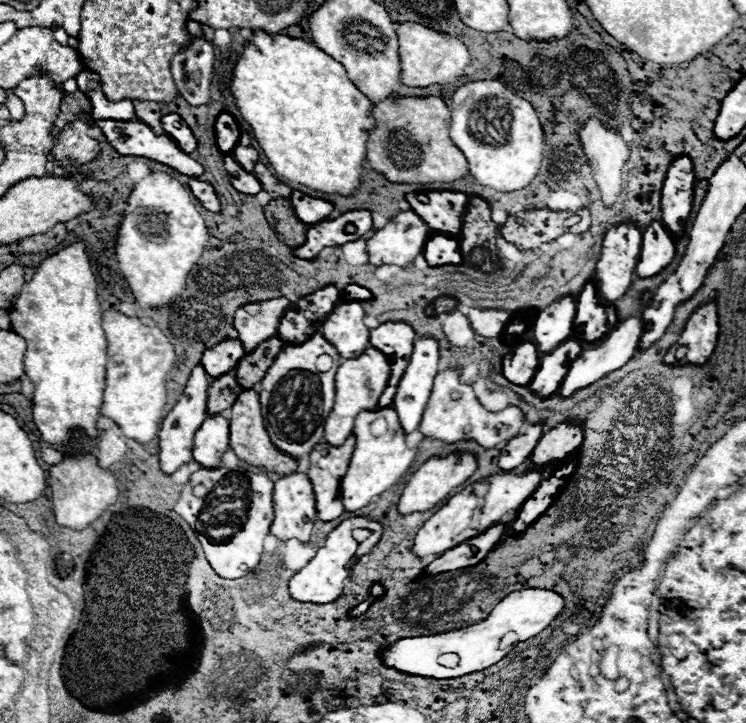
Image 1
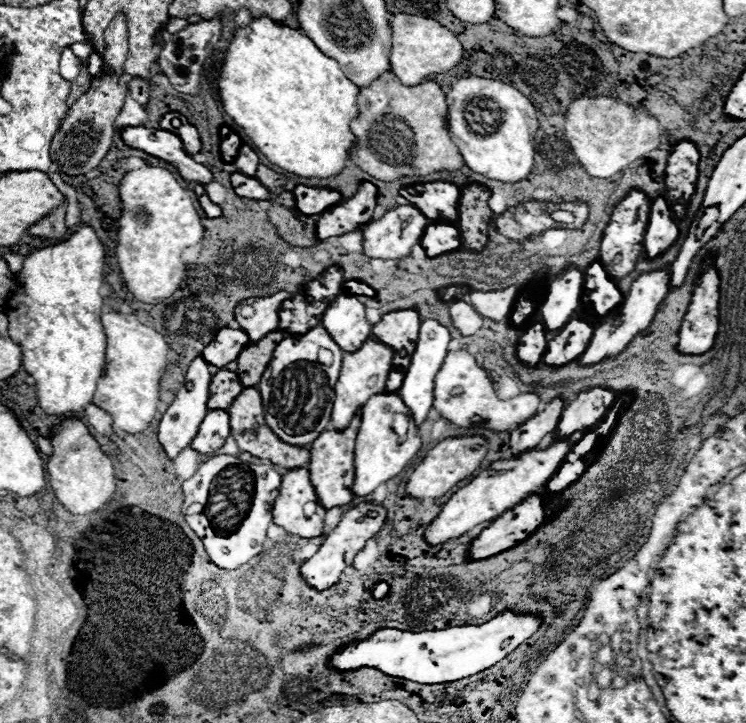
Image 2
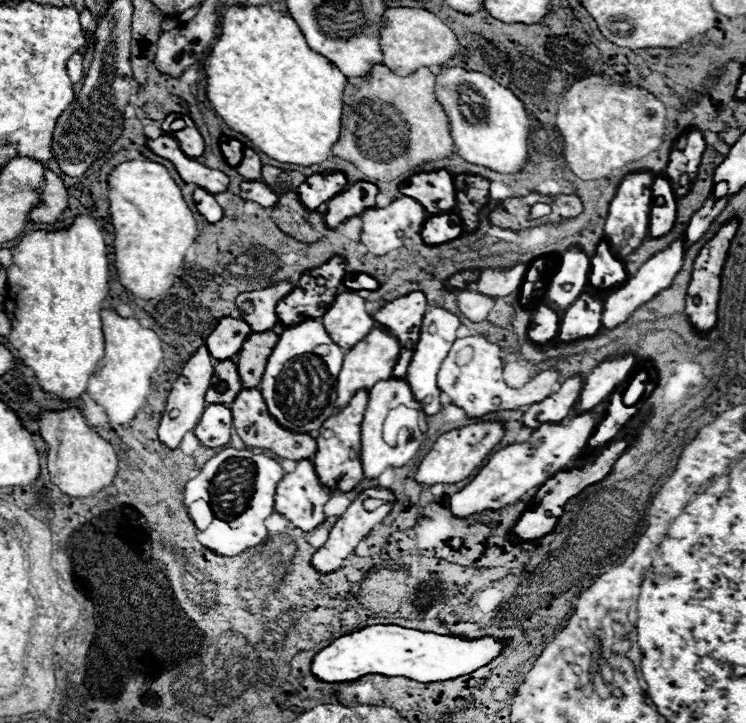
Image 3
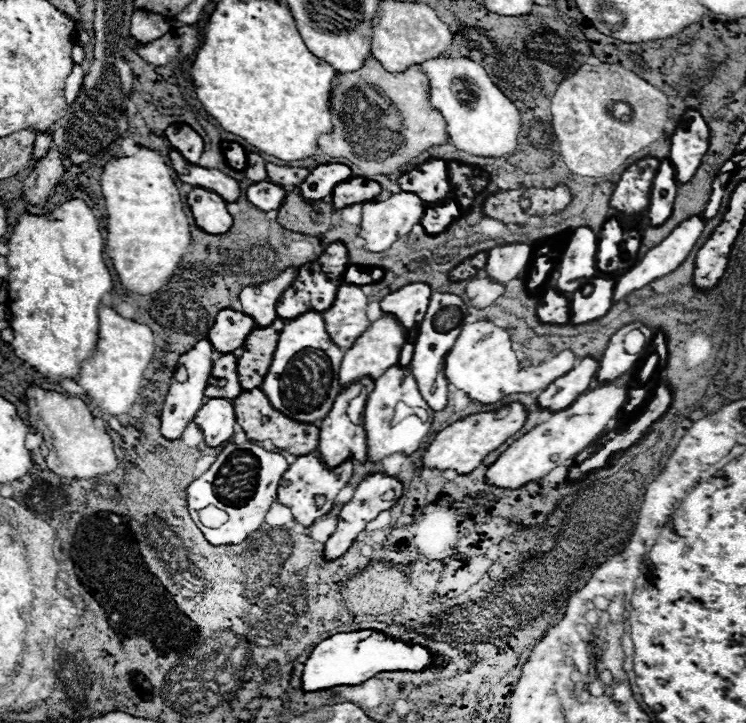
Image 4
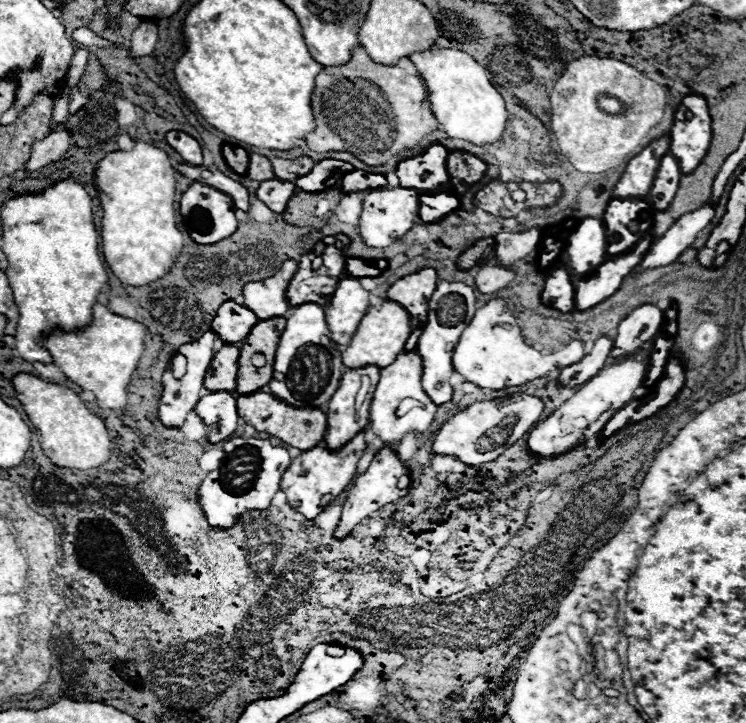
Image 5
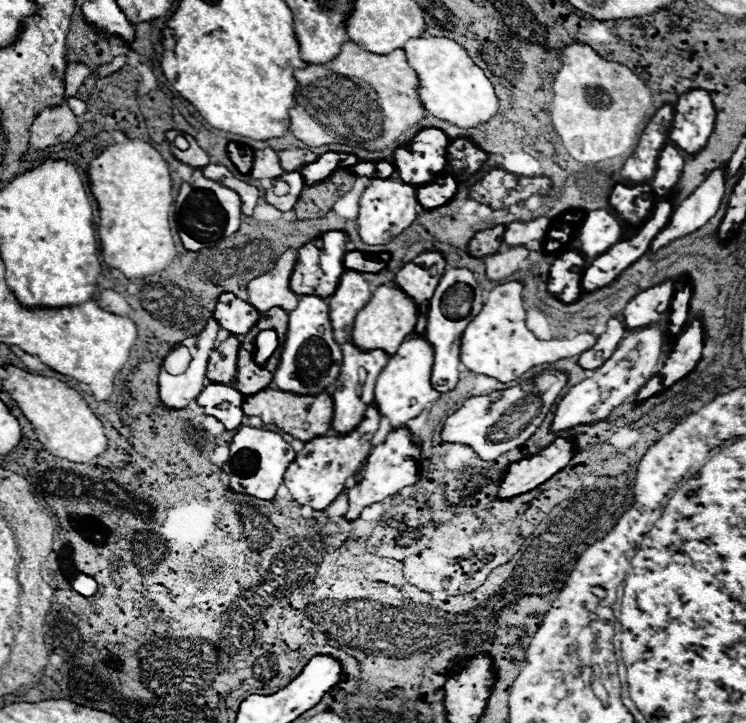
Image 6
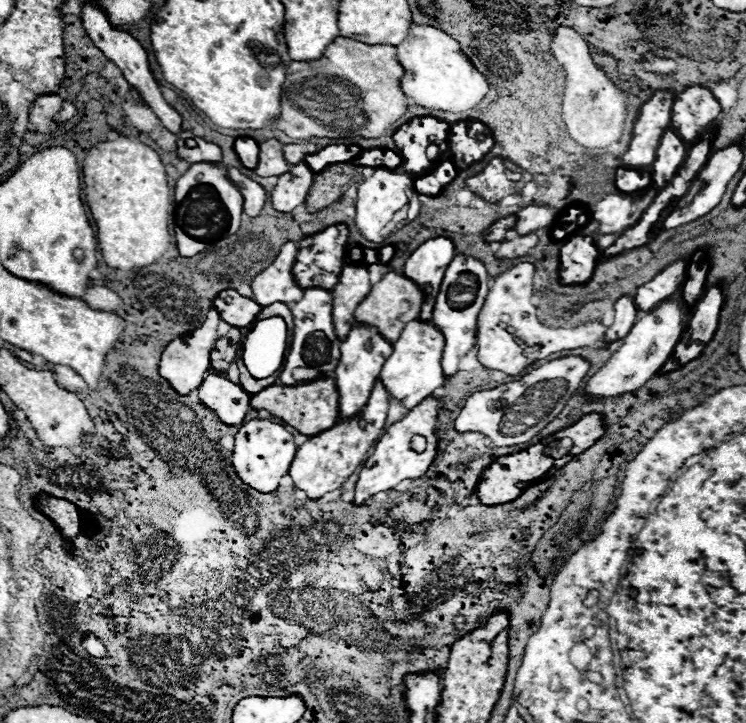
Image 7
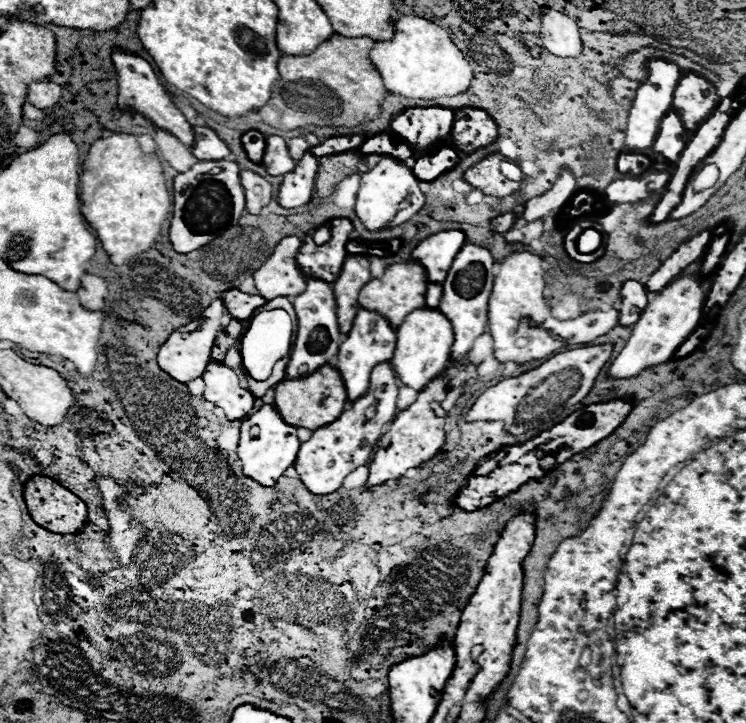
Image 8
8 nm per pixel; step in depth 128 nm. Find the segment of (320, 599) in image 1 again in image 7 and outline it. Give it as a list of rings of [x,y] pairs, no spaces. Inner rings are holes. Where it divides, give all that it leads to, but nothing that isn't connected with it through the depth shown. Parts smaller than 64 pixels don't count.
[[[430,396],[428,400],[424,400],[422,404],[412,408],[400,422],[386,428],[386,434],[376,444],[374,454],[366,460],[366,464],[360,470],[360,476],[358,476],[358,482],[354,488],[354,504],[356,506],[364,504],[368,498],[372,498],[378,492],[396,488],[396,484],[400,484],[406,478],[414,480],[414,478],[420,478],[426,474],[428,466],[432,464],[432,460],[436,456],[436,436],[434,436],[434,422],[436,422],[436,414],[438,414],[436,406],[438,406],[436,400]],[[416,434],[426,438],[424,452],[412,452],[412,448],[410,448],[410,442]]]

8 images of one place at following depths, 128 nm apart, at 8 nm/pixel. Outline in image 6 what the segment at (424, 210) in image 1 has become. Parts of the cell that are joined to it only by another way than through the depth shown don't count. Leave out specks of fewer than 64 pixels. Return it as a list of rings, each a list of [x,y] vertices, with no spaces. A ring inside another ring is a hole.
[[[426,128],[408,146],[394,150],[394,168],[406,184],[428,184],[438,178],[446,166],[446,148],[450,140],[442,130]]]

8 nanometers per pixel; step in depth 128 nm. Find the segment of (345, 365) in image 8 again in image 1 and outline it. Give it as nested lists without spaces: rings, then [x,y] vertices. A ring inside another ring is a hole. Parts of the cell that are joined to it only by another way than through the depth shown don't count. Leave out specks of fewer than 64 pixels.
[[[350,436],[338,448],[322,442],[310,454],[308,478],[314,486],[316,512],[318,512],[316,518],[322,522],[330,522],[344,512],[338,494],[340,494],[340,480],[348,470],[352,452],[354,452],[354,436]]]

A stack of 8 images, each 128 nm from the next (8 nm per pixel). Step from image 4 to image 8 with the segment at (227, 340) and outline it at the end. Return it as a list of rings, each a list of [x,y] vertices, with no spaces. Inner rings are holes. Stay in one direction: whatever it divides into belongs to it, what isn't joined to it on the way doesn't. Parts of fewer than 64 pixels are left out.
[[[236,288],[222,292],[220,298],[222,298],[224,306],[228,308],[230,316],[236,318],[236,320],[248,320],[248,318],[252,316],[252,312],[254,312],[258,306],[266,304],[264,298],[254,296],[254,294],[244,294],[244,292],[236,290]]]

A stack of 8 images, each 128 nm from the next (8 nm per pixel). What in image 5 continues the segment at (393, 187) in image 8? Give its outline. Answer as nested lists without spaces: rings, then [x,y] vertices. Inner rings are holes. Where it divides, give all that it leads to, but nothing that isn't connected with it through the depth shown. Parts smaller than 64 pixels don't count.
[[[378,188],[364,196],[364,208],[360,214],[360,236],[366,246],[372,248],[386,248],[400,236],[404,236],[412,224],[418,220],[420,208],[420,194],[412,188]]]

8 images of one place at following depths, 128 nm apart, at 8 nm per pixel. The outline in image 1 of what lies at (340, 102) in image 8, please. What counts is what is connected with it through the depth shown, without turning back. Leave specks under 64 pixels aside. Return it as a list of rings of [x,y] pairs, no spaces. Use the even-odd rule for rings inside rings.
[[[388,98],[372,108],[372,116],[376,118],[376,128],[370,132],[366,158],[386,180],[432,184],[462,180],[468,174],[468,160],[448,136],[452,118],[442,98]]]

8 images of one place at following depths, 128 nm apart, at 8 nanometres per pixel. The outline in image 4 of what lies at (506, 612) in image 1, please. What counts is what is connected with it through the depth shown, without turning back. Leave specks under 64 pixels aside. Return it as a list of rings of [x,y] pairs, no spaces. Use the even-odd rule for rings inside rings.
[[[376,630],[342,632],[326,638],[312,650],[310,658],[304,664],[302,688],[320,690],[320,688],[332,688],[332,686],[354,686],[372,678],[378,672],[394,672],[394,670],[422,672],[432,664],[432,660],[434,656],[428,652],[428,648],[400,642]]]

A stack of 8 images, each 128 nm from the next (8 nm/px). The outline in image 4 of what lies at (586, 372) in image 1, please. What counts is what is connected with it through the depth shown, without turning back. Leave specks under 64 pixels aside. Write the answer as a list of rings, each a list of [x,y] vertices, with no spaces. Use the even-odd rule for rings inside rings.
[[[692,216],[692,218],[684,220],[680,226],[676,226],[676,228],[672,230],[672,236],[668,236],[668,240],[662,240],[656,248],[648,250],[648,254],[646,254],[634,268],[630,268],[624,276],[620,276],[620,278],[616,280],[616,288],[614,288],[612,302],[620,302],[620,300],[624,300],[628,294],[632,294],[634,290],[640,290],[640,288],[648,286],[650,282],[654,282],[654,280],[666,276],[666,274],[674,272],[674,270],[686,260],[686,256],[690,254],[692,246],[696,244],[698,236],[702,234],[704,226],[706,226],[706,222],[700,220],[700,216]]]

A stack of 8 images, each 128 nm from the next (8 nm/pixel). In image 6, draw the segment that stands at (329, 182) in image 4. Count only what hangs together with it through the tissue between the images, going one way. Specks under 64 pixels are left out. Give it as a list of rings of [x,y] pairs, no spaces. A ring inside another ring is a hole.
[[[326,152],[316,162],[304,166],[300,172],[302,172],[302,178],[304,178],[306,186],[312,186],[312,184],[316,184],[316,182],[326,180],[328,176],[332,176],[332,172],[336,172],[338,168],[350,168],[354,164],[358,164],[358,158],[352,156],[352,154]]]

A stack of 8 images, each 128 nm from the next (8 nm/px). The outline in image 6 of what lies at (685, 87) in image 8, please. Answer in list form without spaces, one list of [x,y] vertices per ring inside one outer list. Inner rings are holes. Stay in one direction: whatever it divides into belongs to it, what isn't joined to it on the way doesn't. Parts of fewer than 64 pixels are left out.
[[[690,90],[674,104],[674,120],[670,142],[684,150],[688,156],[698,154],[708,142],[716,120],[710,94],[706,90]]]

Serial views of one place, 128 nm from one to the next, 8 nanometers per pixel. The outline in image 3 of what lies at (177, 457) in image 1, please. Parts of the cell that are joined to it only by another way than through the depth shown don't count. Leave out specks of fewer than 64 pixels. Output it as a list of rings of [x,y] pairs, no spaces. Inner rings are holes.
[[[200,346],[196,350],[196,354],[186,362],[182,376],[188,378],[188,384],[176,384],[174,382],[170,396],[168,396],[168,402],[166,402],[166,410],[164,410],[160,426],[158,426],[158,438],[168,448],[178,448],[182,438],[186,436],[186,432],[196,428],[196,424],[204,412],[204,404],[206,404],[204,394],[206,394],[206,390],[210,386],[210,378],[212,378],[212,358],[210,358],[206,346]]]

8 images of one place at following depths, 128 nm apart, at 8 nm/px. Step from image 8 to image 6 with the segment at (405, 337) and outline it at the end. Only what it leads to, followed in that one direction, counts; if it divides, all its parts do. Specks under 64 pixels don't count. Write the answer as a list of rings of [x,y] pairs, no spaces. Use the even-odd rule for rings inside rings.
[[[406,336],[406,340],[400,344],[398,352],[388,360],[386,368],[380,372],[376,390],[374,390],[374,402],[378,406],[380,416],[386,416],[392,424],[392,428],[402,428],[408,420],[416,418],[422,414],[428,402],[436,402],[440,396],[436,390],[430,386],[430,374],[432,374],[432,364],[434,364],[434,352],[432,346],[424,336]]]

